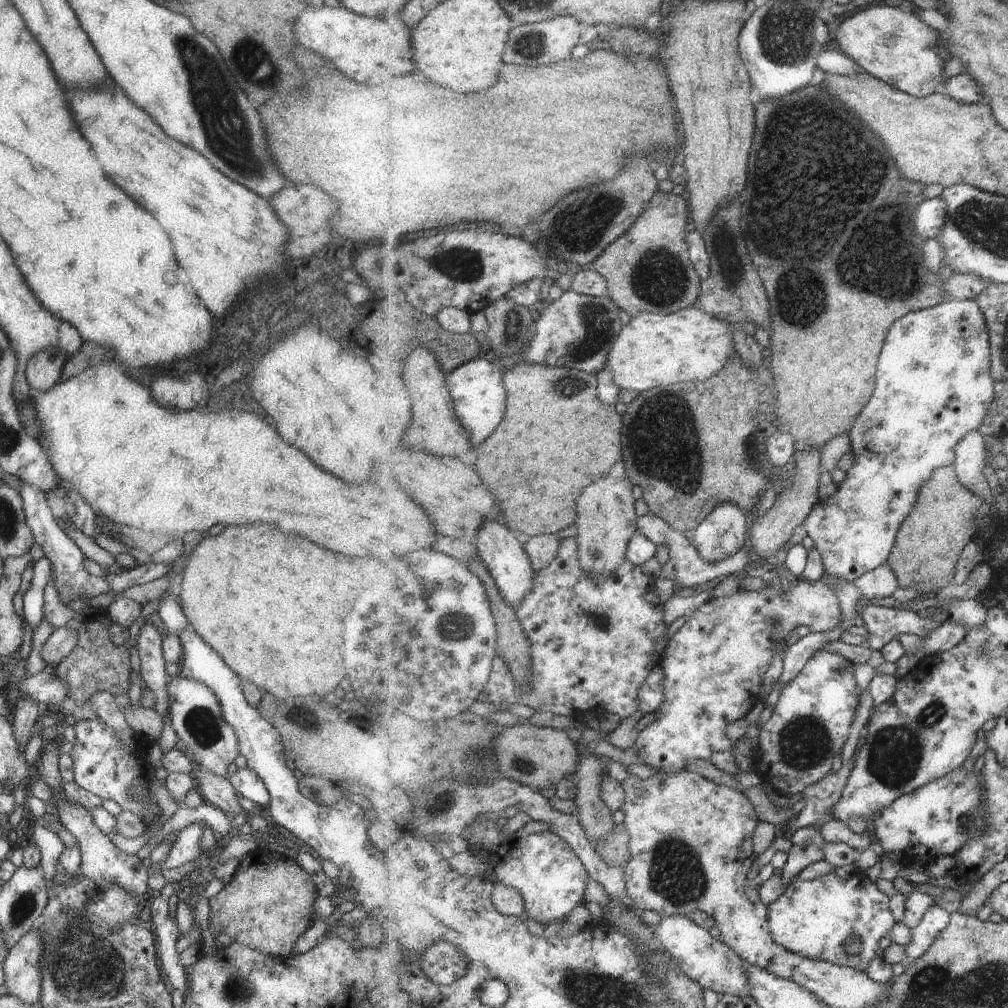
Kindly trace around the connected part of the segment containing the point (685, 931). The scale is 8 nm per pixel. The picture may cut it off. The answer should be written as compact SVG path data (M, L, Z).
M685 915L661 918L661 922L654 928L664 948L675 958L685 974L696 980L703 990L713 990L719 996L746 997L752 994L752 984L750 976L746 975L744 959L720 937L711 936L707 929L701 928Z

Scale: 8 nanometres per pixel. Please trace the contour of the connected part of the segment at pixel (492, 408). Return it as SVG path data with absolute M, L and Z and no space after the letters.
M479 356L459 365L446 374L446 383L455 402L456 412L463 426L472 438L472 451L478 448L497 430L503 422L507 408L507 391L503 384L503 375L491 362Z

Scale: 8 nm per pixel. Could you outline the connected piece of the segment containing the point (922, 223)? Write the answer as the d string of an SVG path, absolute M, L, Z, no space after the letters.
M943 196L927 199L919 205L919 212L915 212L915 230L924 239L937 239L942 234L949 220L947 205Z

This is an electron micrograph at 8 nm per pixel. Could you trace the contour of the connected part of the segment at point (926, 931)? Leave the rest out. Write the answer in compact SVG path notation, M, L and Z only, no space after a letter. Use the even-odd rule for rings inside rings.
M933 905L927 910L922 922L911 929L913 940L905 947L909 959L921 958L931 948L937 936L949 926L950 915L941 905Z

